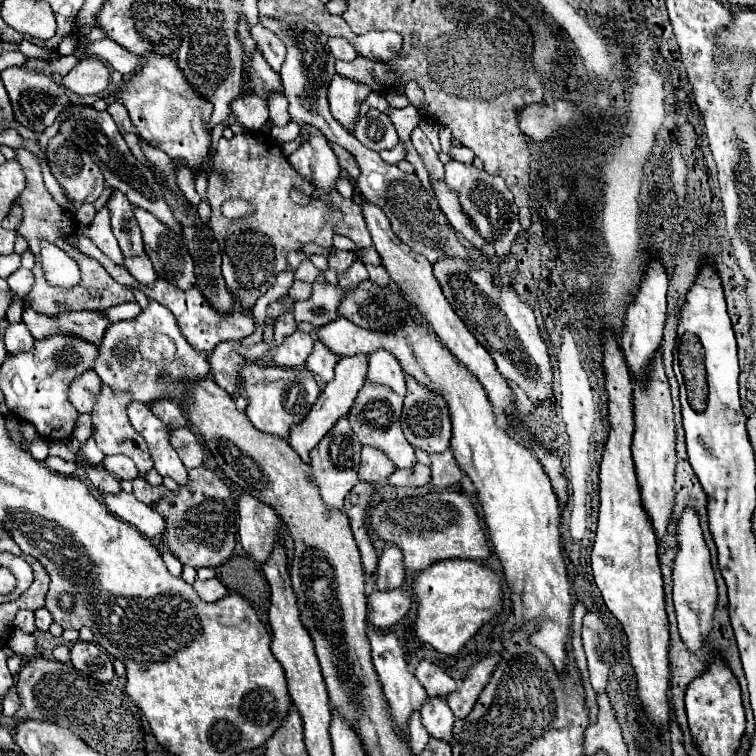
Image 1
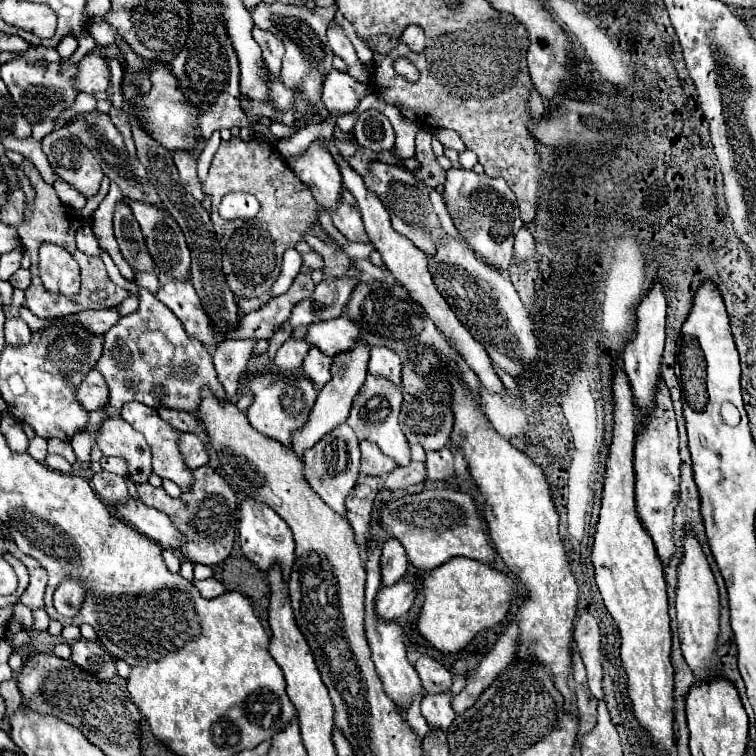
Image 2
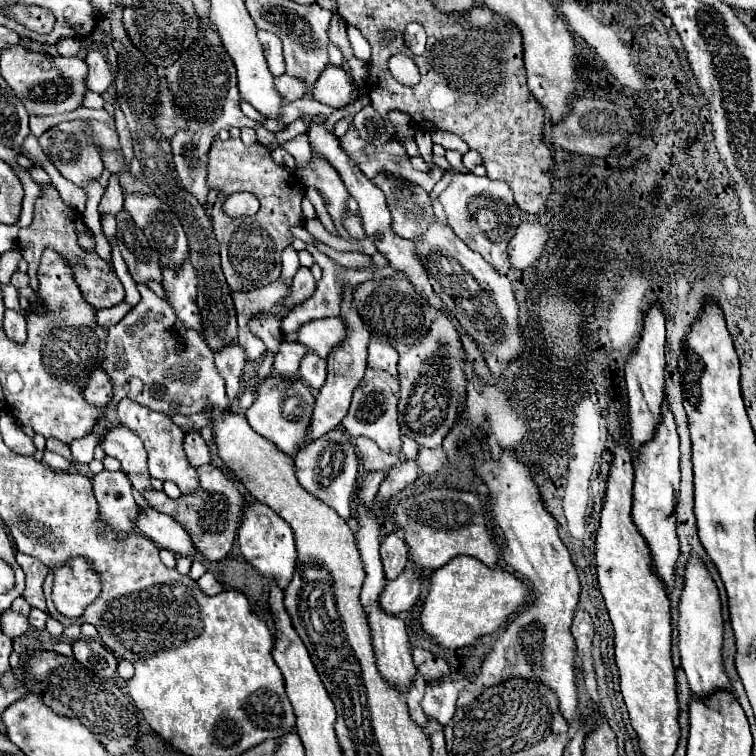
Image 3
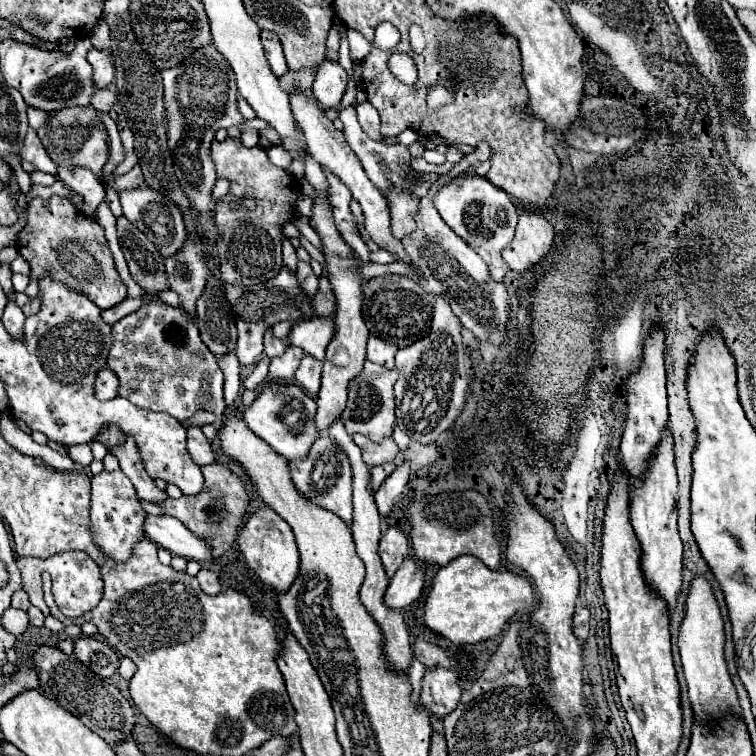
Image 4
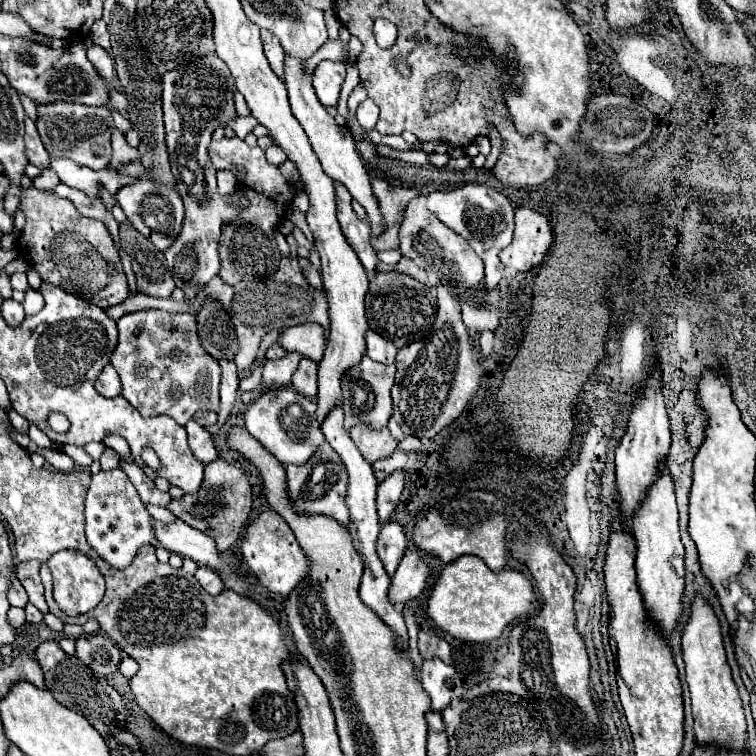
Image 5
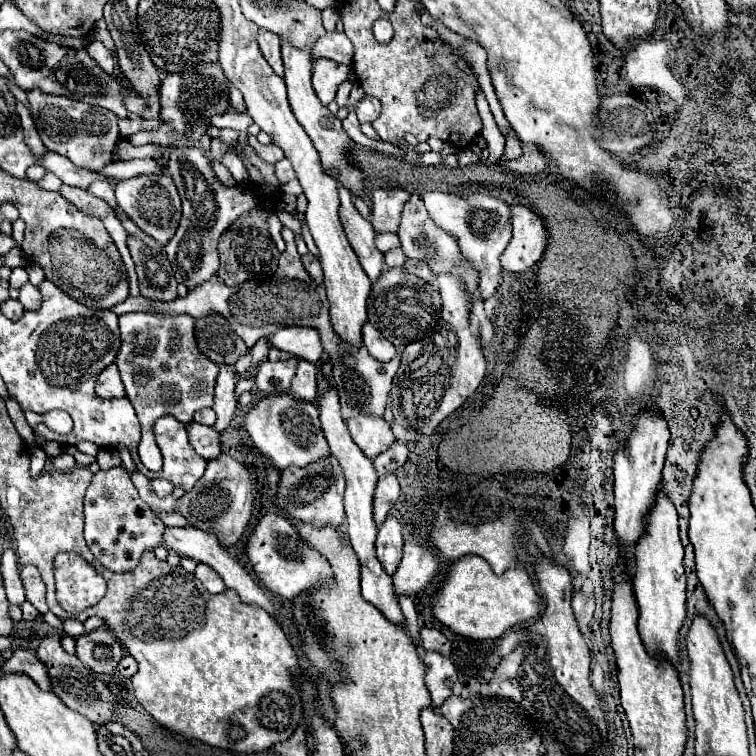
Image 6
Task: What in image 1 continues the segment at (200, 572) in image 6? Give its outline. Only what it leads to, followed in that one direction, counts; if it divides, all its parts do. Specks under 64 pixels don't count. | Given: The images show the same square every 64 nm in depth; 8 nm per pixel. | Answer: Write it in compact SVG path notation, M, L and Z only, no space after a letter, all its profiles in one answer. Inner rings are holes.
M216 578L214 580L206 580L206 582L196 580L192 586L194 586L194 590L198 592L198 596L204 602L216 602L216 600L220 600L220 598L224 598L228 594L224 584L220 580L216 580Z

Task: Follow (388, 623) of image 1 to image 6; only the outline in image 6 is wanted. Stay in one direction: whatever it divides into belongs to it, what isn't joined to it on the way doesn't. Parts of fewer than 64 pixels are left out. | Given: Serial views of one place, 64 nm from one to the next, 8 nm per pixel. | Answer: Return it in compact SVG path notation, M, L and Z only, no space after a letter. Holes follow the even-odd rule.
M418 538L408 540L404 544L402 562L396 574L392 576L396 598L414 596L416 592L420 592L434 578L436 570L438 570L438 562L432 556L430 548L422 546Z

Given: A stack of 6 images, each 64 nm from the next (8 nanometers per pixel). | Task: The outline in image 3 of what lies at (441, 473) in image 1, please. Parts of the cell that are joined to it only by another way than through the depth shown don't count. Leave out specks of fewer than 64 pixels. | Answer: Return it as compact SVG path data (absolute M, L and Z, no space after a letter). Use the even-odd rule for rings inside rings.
M438 448L438 450L422 450L420 456L422 456L420 468L426 474L436 474L448 462L448 454L442 448Z

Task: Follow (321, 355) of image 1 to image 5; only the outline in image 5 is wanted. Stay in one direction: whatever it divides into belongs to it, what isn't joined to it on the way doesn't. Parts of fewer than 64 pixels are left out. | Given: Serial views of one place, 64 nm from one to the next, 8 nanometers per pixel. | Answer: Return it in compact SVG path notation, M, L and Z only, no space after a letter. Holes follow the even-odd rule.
M302 358L298 370L294 372L292 378L292 386L296 392L304 394L306 398L316 398L318 392L318 384L316 384L316 372L318 372L318 364L310 358Z

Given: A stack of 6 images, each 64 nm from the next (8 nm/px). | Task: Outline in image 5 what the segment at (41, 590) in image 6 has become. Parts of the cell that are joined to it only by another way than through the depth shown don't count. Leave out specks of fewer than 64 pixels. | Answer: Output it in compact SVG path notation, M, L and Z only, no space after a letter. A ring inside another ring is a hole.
M28 560L28 562L20 562L16 566L16 574L20 574L20 582L24 586L24 590L30 596L30 602L42 612L48 614L48 604L44 600L44 586L40 582L40 562L38 560Z

